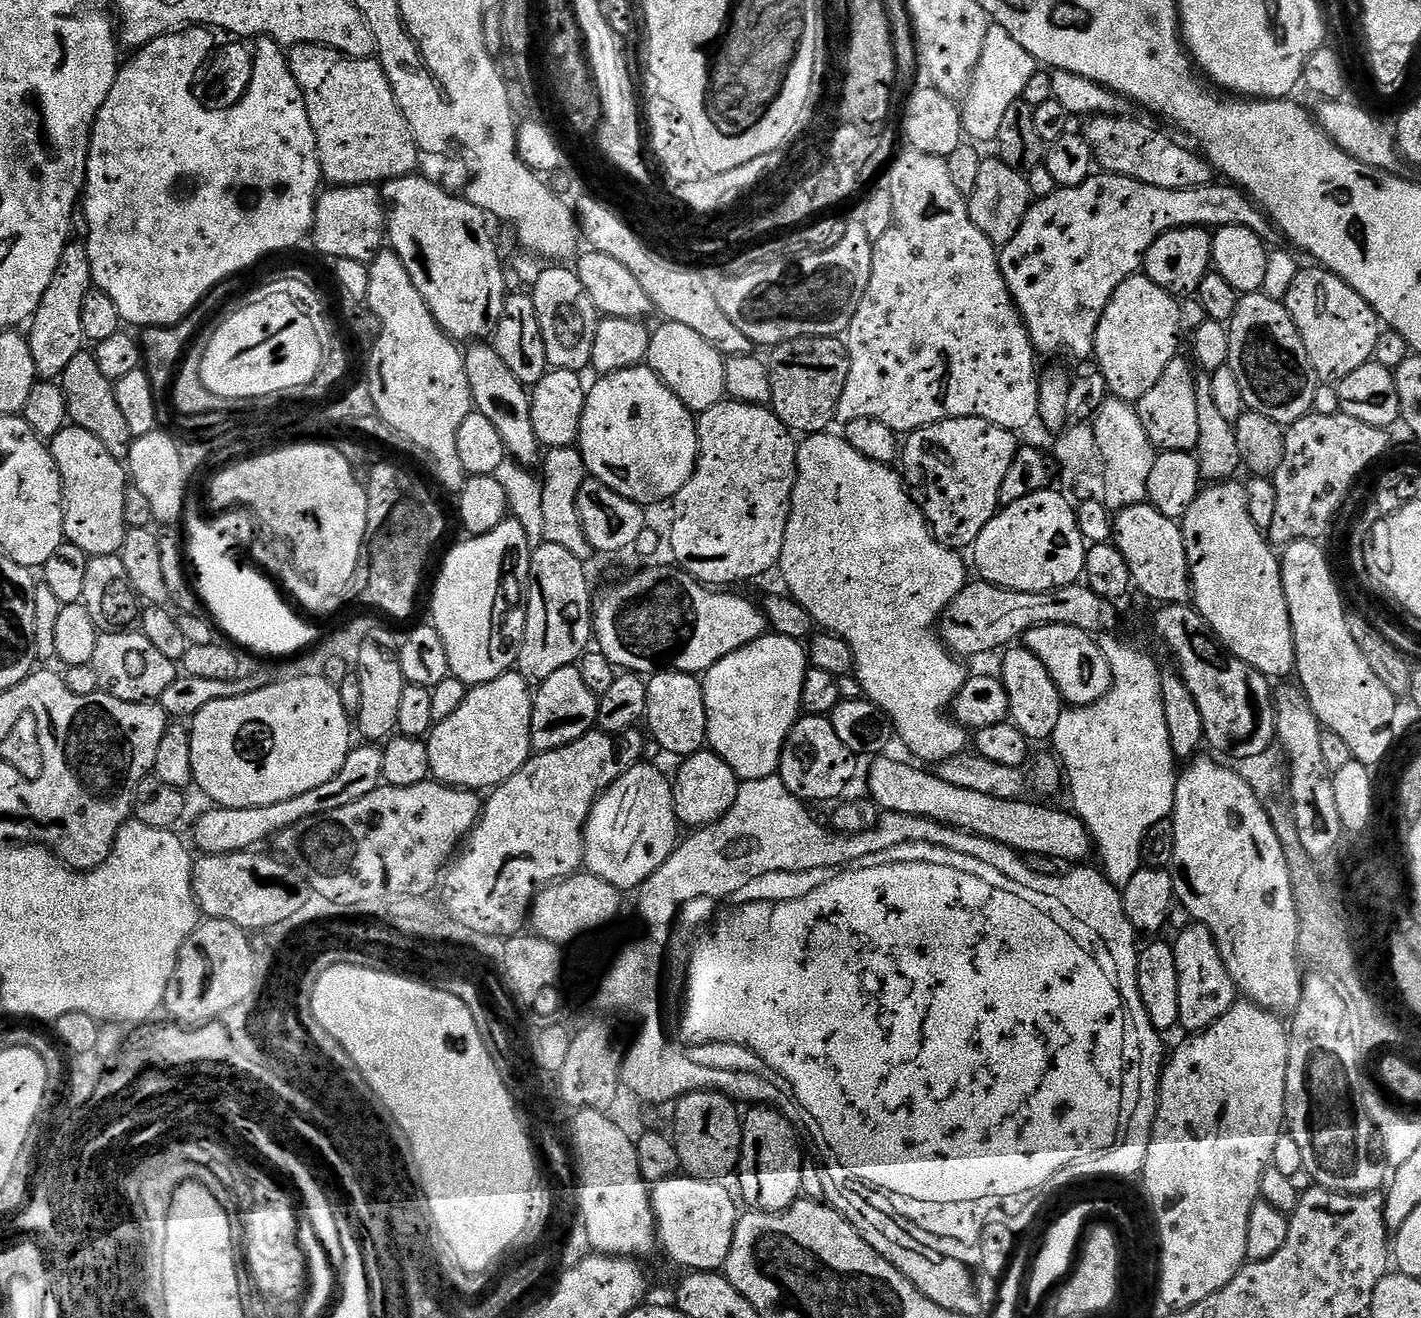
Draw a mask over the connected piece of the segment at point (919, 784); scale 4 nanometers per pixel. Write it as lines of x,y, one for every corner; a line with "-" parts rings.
880,754
875,757
872,761
876,760
872,764
872,769
868,772
868,792
867,795
872,799
872,801
881,808
884,812
897,812
898,814
902,814
903,816
920,816
923,820
933,820
934,822
938,822
941,825
945,825
949,828
957,828
963,832
972,832
974,835
984,836
987,839
992,839
994,842
1001,843
1002,846
1012,848
1013,852
1017,854
1023,854
1025,857
1030,854
1038,854
1041,858
1047,858
1048,856
1052,860
1076,860
1072,862
1084,862
1088,855
1094,852
1094,841
1091,833
1088,832
1087,826
1079,819
1079,817
1073,814
1071,811
1063,812
1060,808
1047,808
1044,804
1031,804
1028,798
1023,800
1007,800
1006,798
994,798
990,794
977,794
975,790
962,790
962,786
954,786
950,782
946,782
942,779
939,774
935,771
932,772
923,772
920,767
915,763
907,764
904,760
895,760
894,757
888,756
889,754

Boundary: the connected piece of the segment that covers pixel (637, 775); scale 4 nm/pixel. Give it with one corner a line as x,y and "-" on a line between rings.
636,762
607,790
600,793
592,805
588,821
584,824
584,864
591,875
610,882
610,886
615,888
635,890
656,873
658,866
662,866
666,858
670,858
678,843
678,821
674,810
672,785
673,781
669,777
667,780
656,766
648,762

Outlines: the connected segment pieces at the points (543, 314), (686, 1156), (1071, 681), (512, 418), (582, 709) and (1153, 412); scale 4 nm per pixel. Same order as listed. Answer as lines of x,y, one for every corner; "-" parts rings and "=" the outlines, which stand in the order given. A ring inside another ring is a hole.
545,267
540,278
532,285
530,295
538,313
549,367
581,373
591,365
594,334
600,315
575,271
564,267
=
720,1091
688,1092
675,1101
676,1121
670,1127
670,1135
676,1141
680,1167
687,1175
700,1180
728,1178
737,1171
742,1146
741,1113
736,1113
737,1105
732,1097
=
1043,624
1024,633
1022,644
1039,658
1042,666
1046,666
1050,678
1054,678
1061,697
1069,705
1098,702
1110,691
1113,682
1111,663
1106,653
1100,649
1097,641
1089,633
1078,630
1074,626
=
472,342
464,352
466,366
466,382
470,382
470,394
475,411
490,418
494,430
502,434
504,451
511,459
522,467
535,469
542,460
542,445
538,442
538,434
534,434
532,421
532,401
529,389
510,371
510,366
498,358
495,348
488,342
=
579,667
554,670
554,674
550,674
550,678
539,681
532,698
531,751
539,754
558,750
562,746
582,738
587,732
593,731
597,727
596,715
599,705
599,699
582,679
=
1172,360
1170,366
1166,366
1162,378
1158,378
1154,390
1150,390
1150,394
1146,394
1135,405
1138,418
1142,422
1142,430
1146,430
1152,447
1160,452
1195,453
1198,446
1197,373
1192,372
1193,365
1185,360

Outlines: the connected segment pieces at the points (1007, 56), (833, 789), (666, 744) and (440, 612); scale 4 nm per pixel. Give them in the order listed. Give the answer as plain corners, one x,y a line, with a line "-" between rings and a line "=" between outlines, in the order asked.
992,24
986,34
982,58
978,58
968,90
962,97
960,122
963,135
972,142
995,141
1007,108
1014,106
1014,102
1023,97
1026,82
1034,78
1037,70
1038,62
1034,57
1022,46
1018,46
1018,42
1014,42
1014,38
1010,38
1002,26
=
801,715
784,743
780,755
778,775
780,782
788,787
798,799
832,800
836,802
845,795
848,783
856,776
857,757
842,744
834,732
828,716
=
658,672
647,681
648,710
646,725
652,731
651,739
665,753
677,758
692,756
705,747
708,738
708,723
706,722
706,706
704,705
704,685
691,672
=
513,518
503,520
484,536
464,538
449,550
432,592
430,624
438,630
442,646
446,646
449,673
464,684
485,684
504,675
517,663
525,634
525,609
521,606
529,586
531,553
526,531

